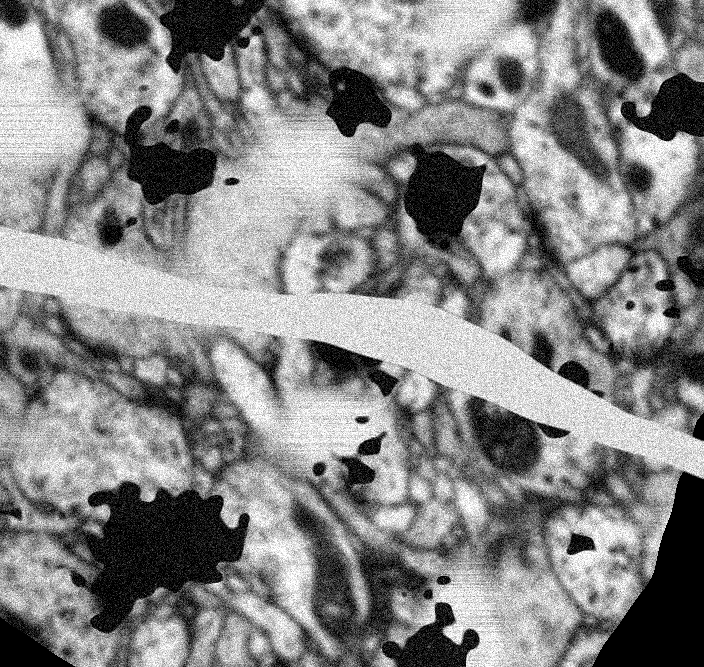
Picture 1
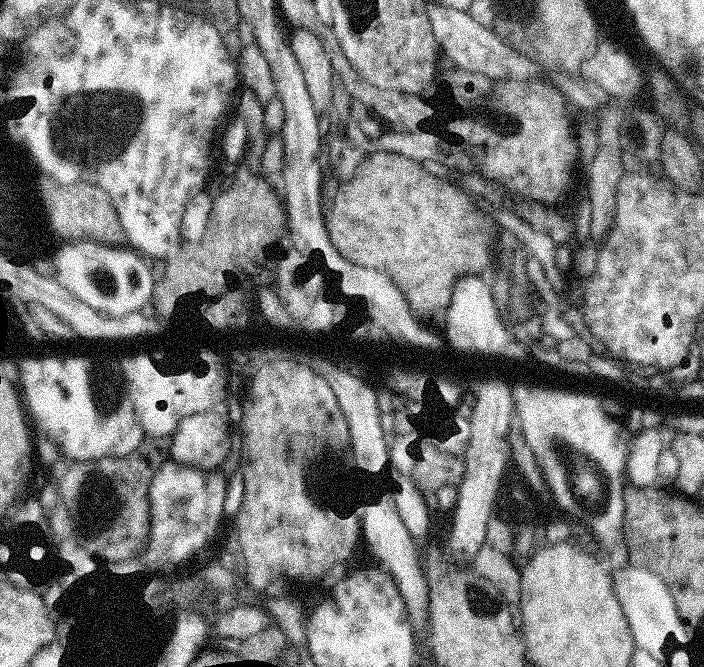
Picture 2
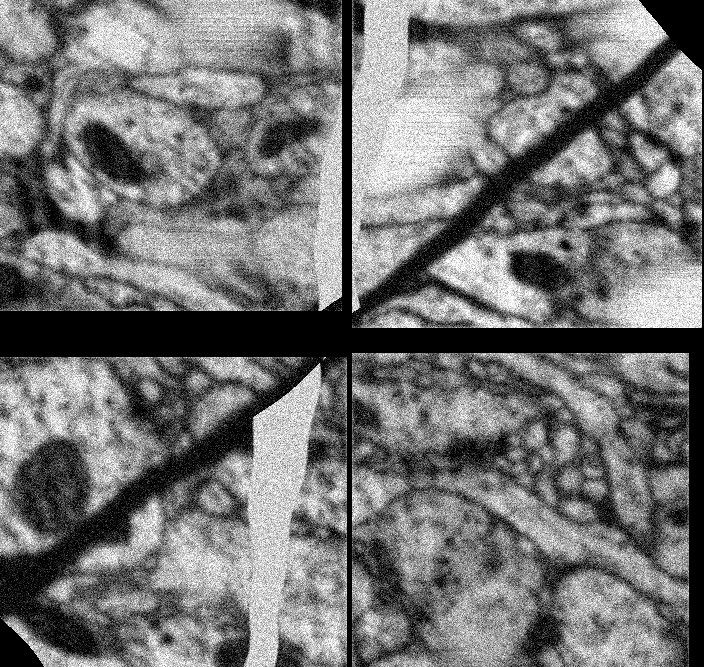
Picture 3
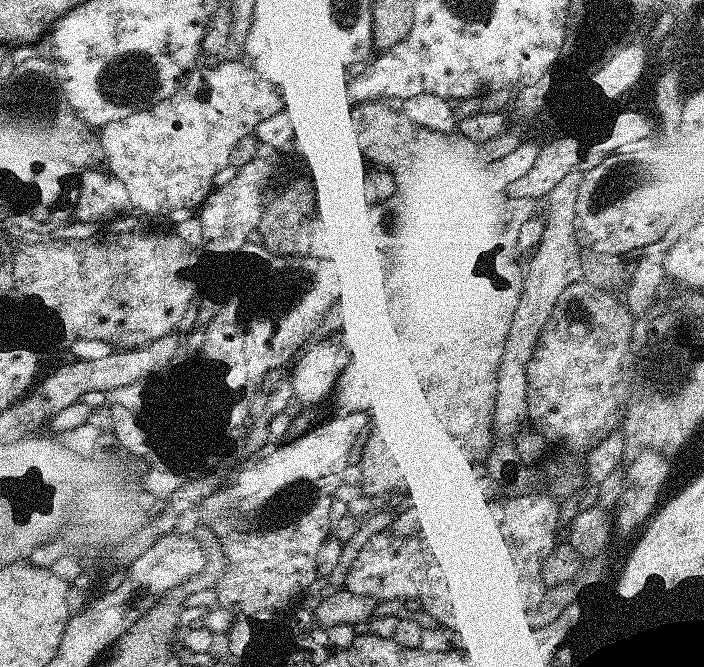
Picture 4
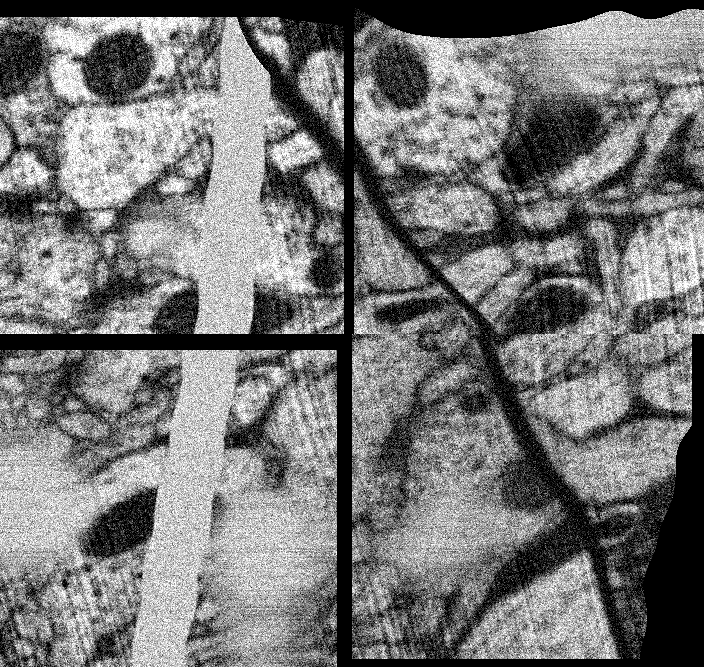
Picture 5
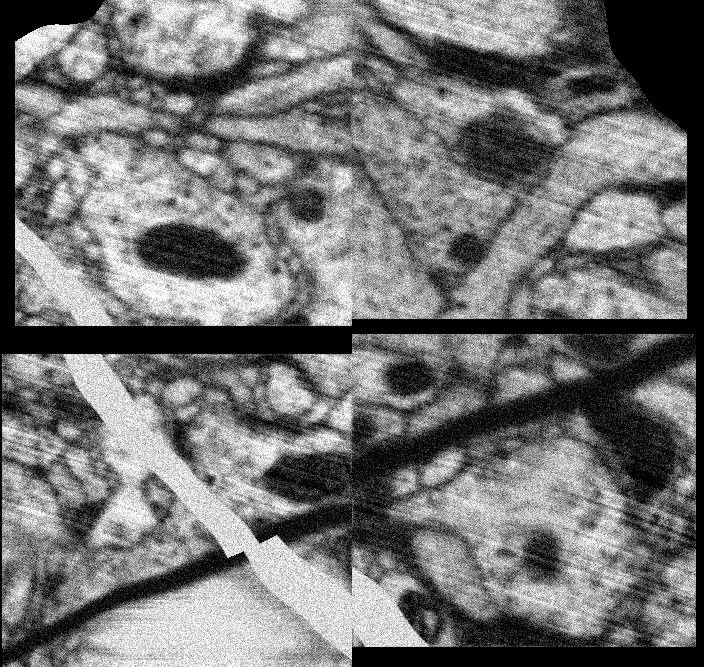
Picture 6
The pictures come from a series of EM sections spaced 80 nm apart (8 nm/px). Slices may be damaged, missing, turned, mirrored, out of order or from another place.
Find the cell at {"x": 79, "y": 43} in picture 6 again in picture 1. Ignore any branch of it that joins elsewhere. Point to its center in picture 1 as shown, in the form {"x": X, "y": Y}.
{"x": 157, "y": 652}

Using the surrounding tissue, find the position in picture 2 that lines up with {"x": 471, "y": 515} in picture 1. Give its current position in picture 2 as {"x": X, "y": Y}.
{"x": 409, "y": 497}

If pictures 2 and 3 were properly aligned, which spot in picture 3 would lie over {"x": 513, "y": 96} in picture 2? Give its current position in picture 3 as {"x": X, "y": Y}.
{"x": 297, "y": 102}

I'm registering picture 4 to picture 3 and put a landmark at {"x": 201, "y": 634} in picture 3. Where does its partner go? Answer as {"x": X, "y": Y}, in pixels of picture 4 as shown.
{"x": 167, "y": 61}

